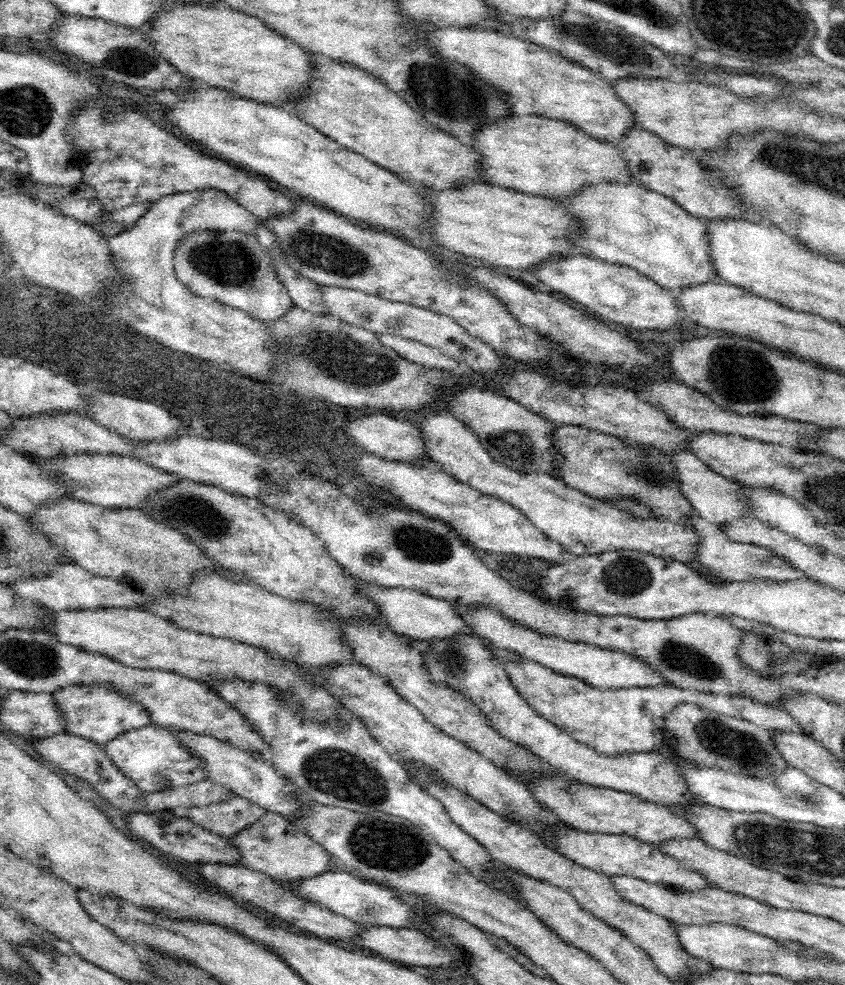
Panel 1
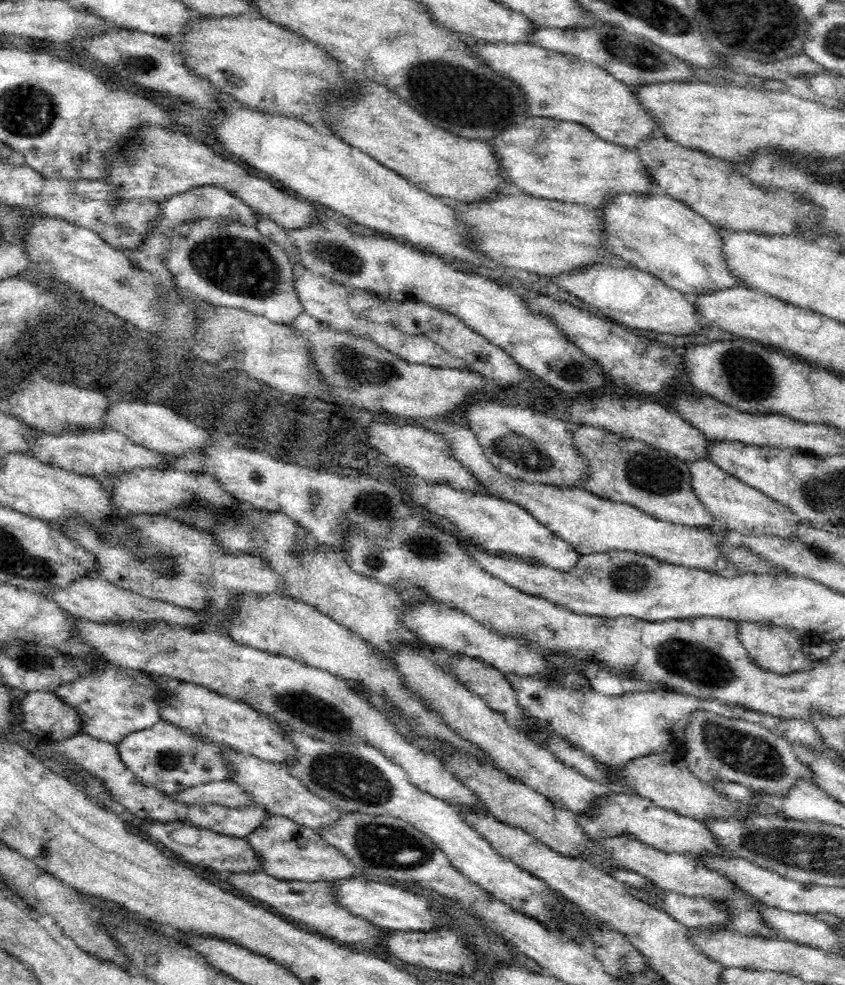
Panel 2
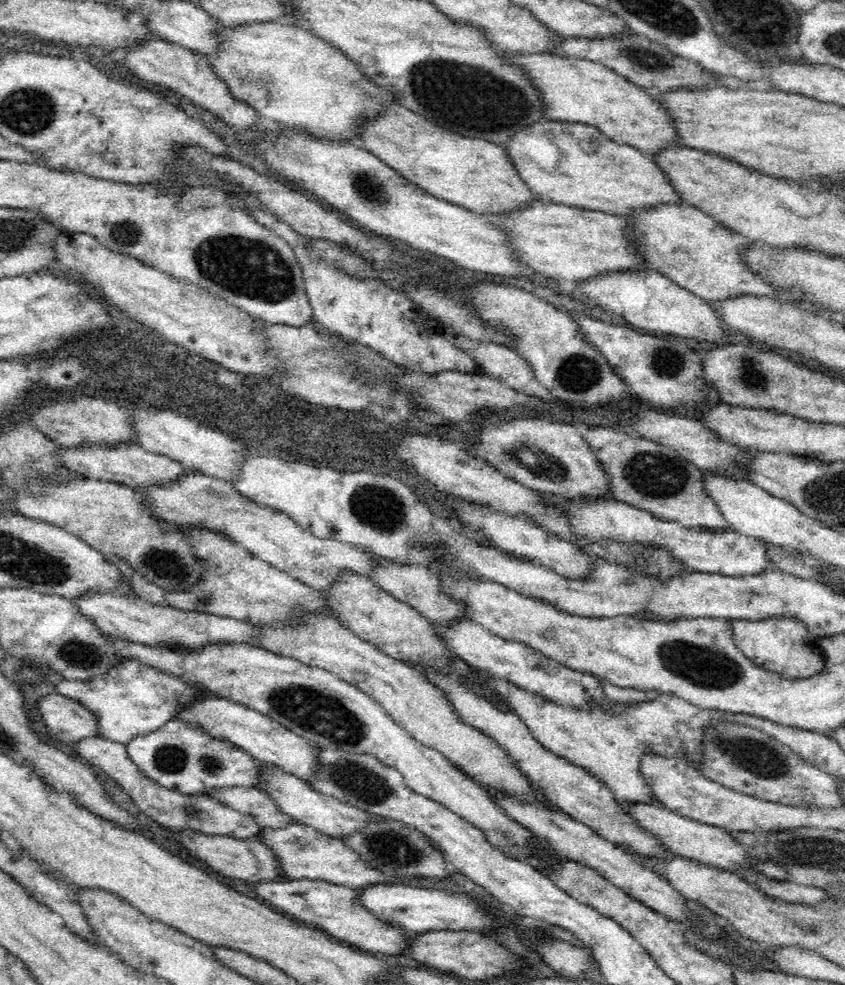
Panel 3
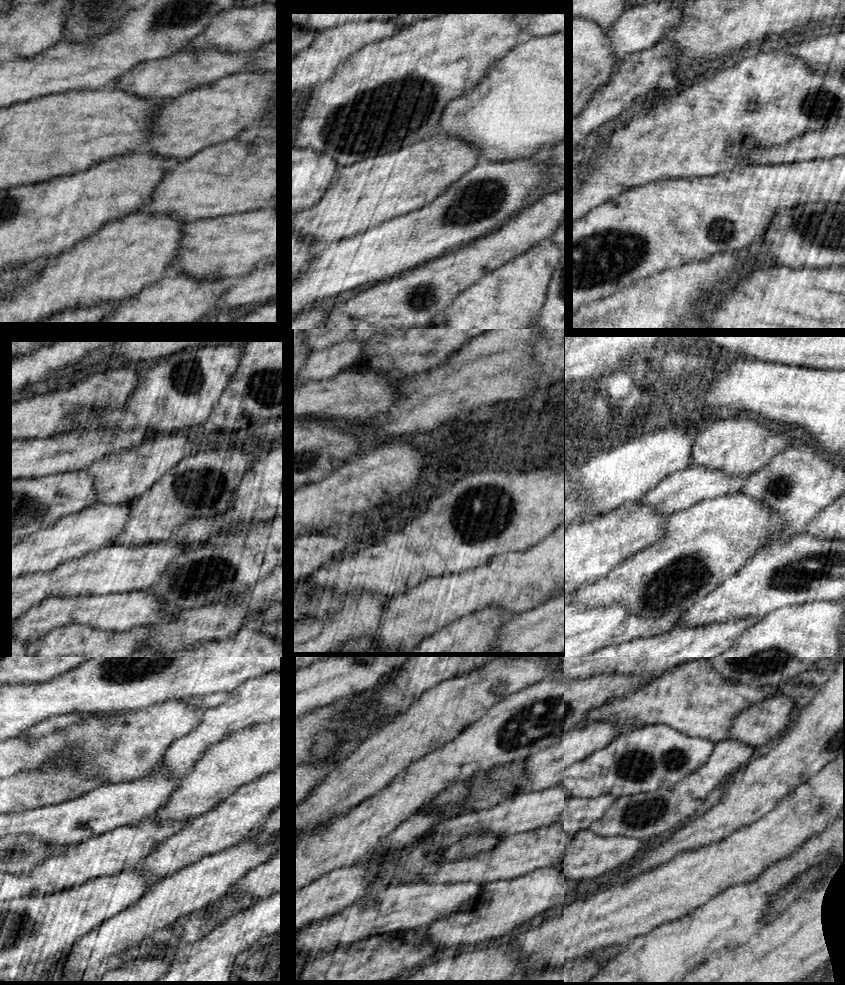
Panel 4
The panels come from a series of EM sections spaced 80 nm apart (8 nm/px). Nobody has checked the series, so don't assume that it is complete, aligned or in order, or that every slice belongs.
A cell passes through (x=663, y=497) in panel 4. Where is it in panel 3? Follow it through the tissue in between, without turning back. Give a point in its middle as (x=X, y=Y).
(x=134, y=467)

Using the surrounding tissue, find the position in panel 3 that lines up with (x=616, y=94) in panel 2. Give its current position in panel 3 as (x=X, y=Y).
(x=616, y=94)

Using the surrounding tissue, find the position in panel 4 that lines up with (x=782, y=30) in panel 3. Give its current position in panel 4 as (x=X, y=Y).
(x=68, y=28)

